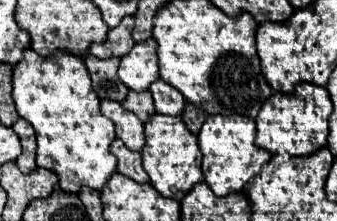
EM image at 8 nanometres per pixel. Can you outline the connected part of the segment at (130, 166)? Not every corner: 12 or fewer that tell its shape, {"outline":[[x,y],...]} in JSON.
{"outline":[[120,138],[110,146],[118,158],[118,172],[148,182],[140,152],[126,148]]}

